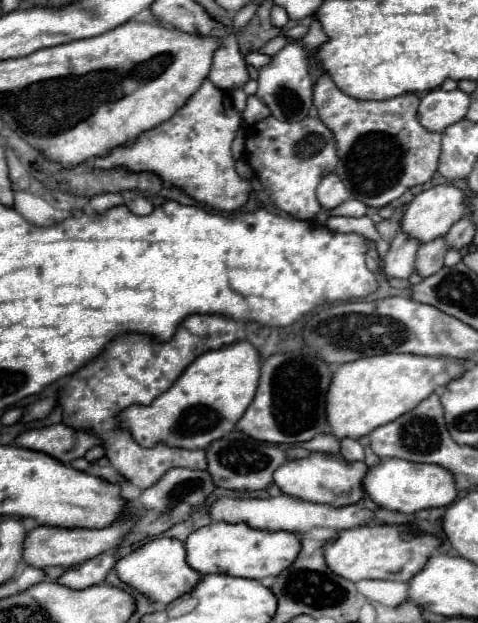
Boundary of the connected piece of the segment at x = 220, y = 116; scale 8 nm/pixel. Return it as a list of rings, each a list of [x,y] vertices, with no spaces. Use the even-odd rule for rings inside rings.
[[[205,79],[187,103],[179,107],[171,119],[163,121],[163,125],[143,133],[135,145],[113,149],[111,155],[91,163],[95,169],[125,167],[131,173],[155,173],[165,187],[179,187],[193,201],[209,205],[215,211],[231,213],[247,203],[251,191],[249,181],[237,175],[231,155],[231,143],[239,125],[241,115],[235,111],[231,97]]]

